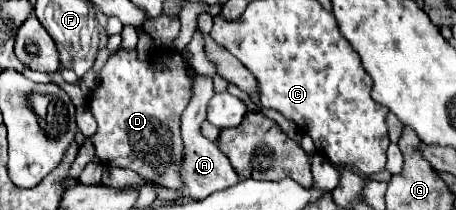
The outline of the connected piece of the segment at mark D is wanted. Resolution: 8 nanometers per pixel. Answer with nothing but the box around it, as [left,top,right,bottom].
[89,50,193,188]

